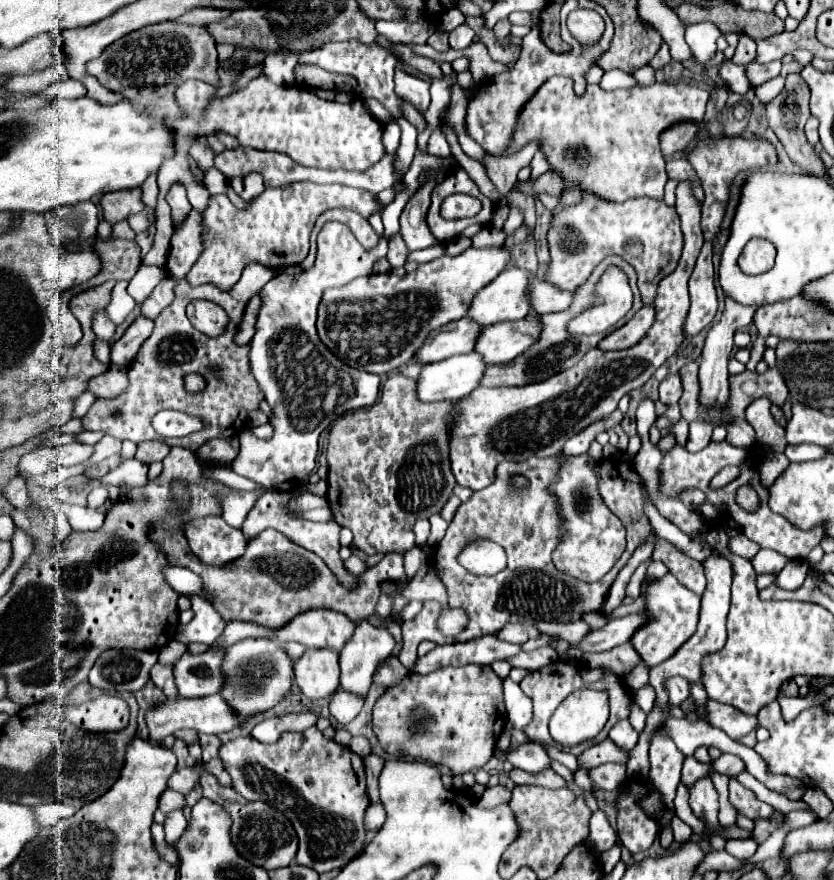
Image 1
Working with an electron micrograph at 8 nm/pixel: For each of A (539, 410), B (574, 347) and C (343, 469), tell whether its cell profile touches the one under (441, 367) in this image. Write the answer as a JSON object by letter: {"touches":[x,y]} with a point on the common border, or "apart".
{"A":{"touches":[469,393]},"B":{"touches":[483,375]},"C":{"touches":[431,401]}}

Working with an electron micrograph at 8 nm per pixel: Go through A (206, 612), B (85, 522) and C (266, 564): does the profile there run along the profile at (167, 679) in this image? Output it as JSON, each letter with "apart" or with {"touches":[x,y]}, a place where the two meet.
{"A":"apart","B":"apart","C":"apart"}

